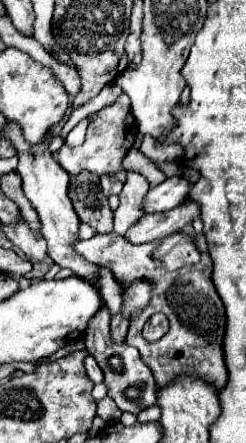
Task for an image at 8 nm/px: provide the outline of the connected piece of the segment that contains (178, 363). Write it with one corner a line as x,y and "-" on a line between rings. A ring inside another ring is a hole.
110,232
110,234
98,234
90,240
76,242
76,252
80,252
92,264
106,266
114,274
114,278
124,286
130,286
136,280
146,280
152,284
148,306
130,318
126,342
140,350
140,356
152,370
158,386
166,386
176,374
188,374
206,378
220,392
228,378
222,352
224,324
226,324
224,306
212,288
196,290
192,284
184,284
182,268
176,268
176,264
168,264
168,254
178,246
180,238
182,238
180,234
174,234
164,240
148,242
144,246
130,246
128,242
124,242
122,236
-
154,312
162,312
168,316
170,330
166,338
148,342
142,336
142,326

